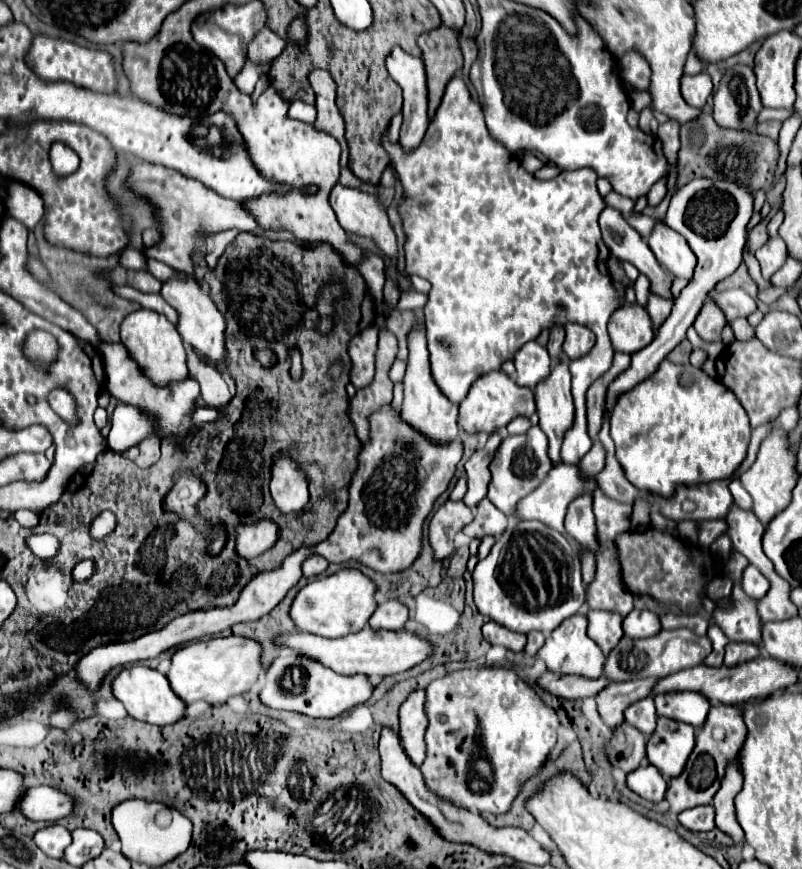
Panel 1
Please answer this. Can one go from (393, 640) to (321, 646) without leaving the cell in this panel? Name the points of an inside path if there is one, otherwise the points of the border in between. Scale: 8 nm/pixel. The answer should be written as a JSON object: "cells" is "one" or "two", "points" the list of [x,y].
{"cells":"one","points":[[359,650]]}

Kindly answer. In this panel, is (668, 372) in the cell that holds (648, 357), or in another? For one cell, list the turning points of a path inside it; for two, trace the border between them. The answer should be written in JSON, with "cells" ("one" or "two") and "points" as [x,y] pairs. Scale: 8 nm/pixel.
{"cells":"two","points":[[608,419],[612,418],[612,413],[619,398],[652,375],[660,366],[660,363],[667,358]]}

